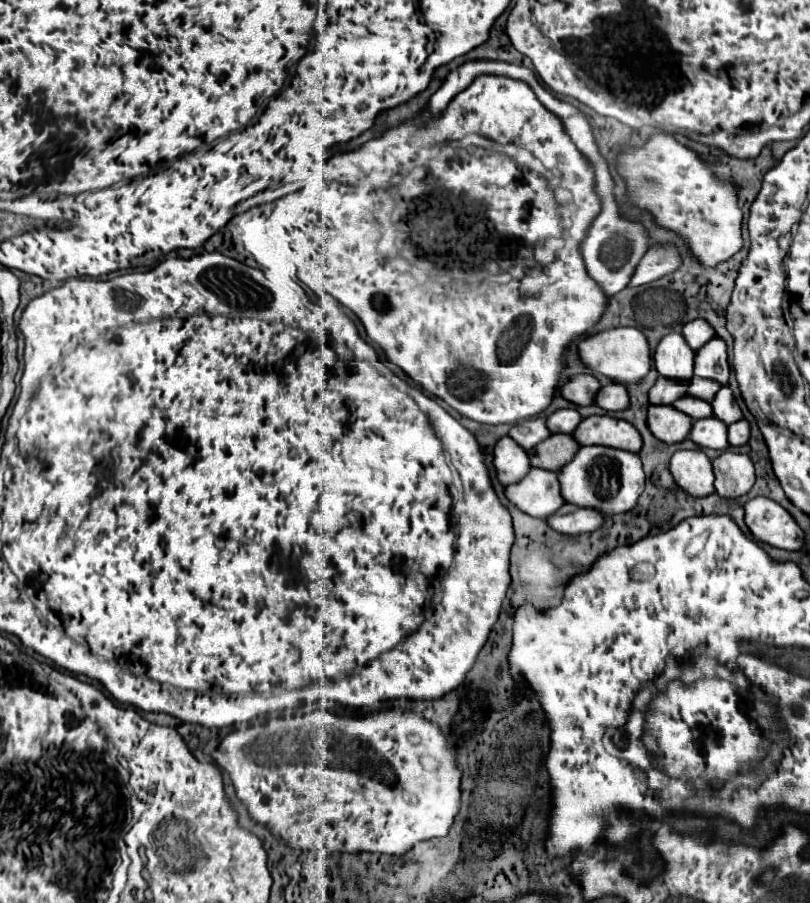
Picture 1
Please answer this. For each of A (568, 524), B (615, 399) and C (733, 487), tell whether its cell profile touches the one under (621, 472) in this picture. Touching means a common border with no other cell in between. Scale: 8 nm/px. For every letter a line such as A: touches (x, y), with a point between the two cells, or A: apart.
A: touches (588, 507)
B: apart
C: apart

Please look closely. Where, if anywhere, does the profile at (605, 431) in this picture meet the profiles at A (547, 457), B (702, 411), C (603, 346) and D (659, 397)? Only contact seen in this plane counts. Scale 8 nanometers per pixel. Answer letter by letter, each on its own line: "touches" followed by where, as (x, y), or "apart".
A: touches (576, 440)
B: apart
C: apart
D: apart

